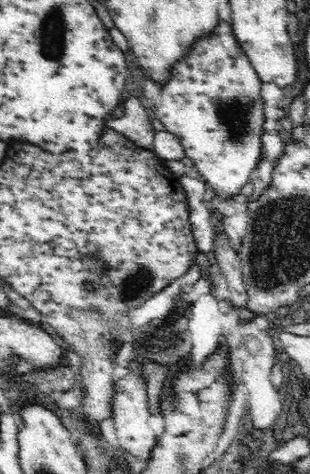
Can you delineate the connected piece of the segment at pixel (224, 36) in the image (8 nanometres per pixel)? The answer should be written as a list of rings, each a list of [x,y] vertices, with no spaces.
[[[226,21],[220,22],[216,31],[200,41],[188,46],[188,52],[174,67],[172,81],[162,89],[162,103],[156,105],[156,117],[164,123],[166,131],[173,133],[183,145],[184,155],[192,160],[193,167],[202,173],[212,189],[220,195],[236,195],[250,180],[250,173],[256,169],[262,159],[263,112],[264,102],[260,91],[262,82],[254,66],[250,65],[248,57],[238,47],[233,36],[231,25]]]

